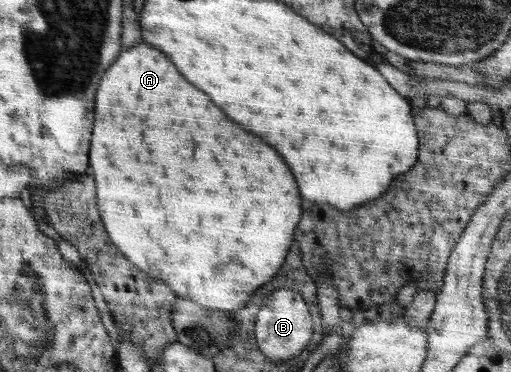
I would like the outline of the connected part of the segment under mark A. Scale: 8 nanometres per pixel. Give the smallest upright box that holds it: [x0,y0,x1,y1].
[90,44,302,311]

